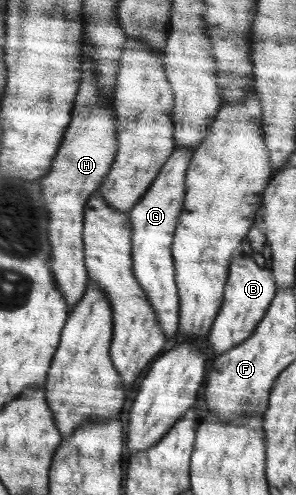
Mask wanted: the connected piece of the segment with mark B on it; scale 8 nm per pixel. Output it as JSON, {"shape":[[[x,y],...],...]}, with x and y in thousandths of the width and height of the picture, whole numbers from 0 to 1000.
{"shape":[[[818,513],[777,533],[780,574],[767,574],[767,614],[750,614],[753,630],[736,632],[726,663],[713,663],[699,683],[699,691],[713,695],[713,719],[747,717],[807,699],[807,693],[831,691],[895,642],[936,598],[939,572],[926,568],[919,547],[895,537],[868,537],[855,529],[861,519]]]}

